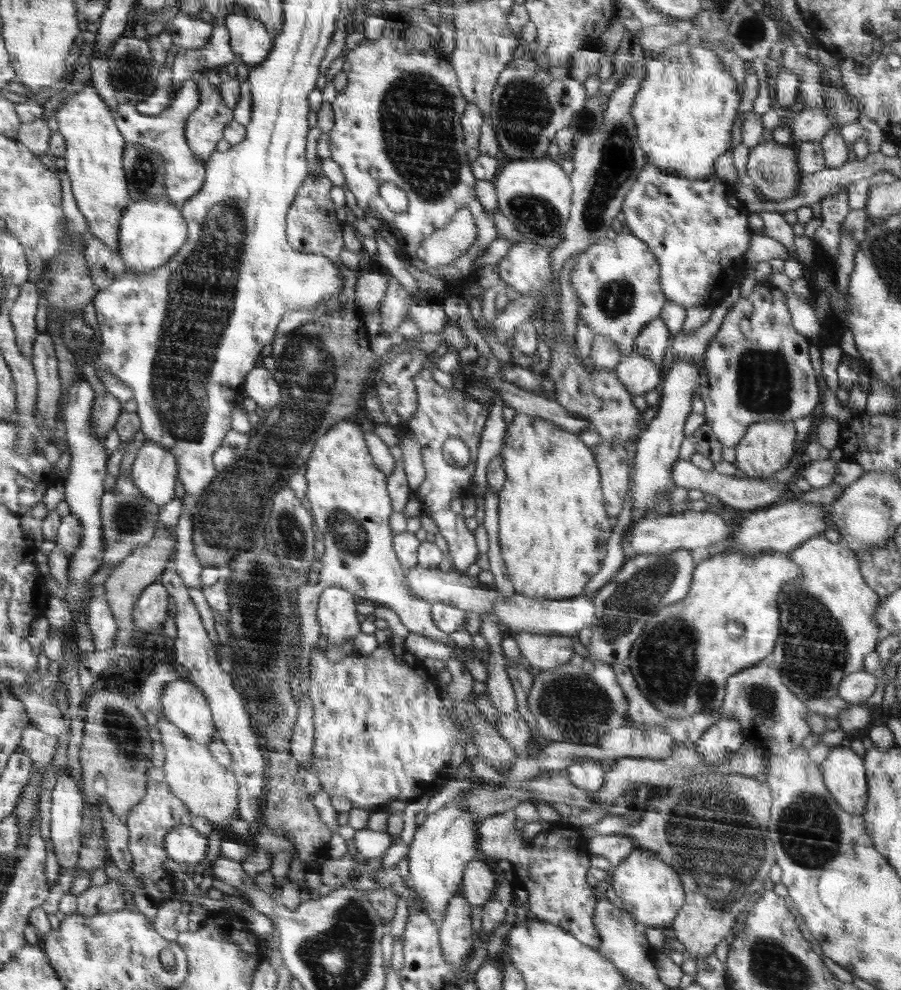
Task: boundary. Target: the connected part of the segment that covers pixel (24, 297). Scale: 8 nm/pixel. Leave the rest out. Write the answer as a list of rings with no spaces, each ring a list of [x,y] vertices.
[[[26,281],[26,284],[21,286],[21,294],[14,303],[11,319],[17,330],[19,338],[17,341],[22,352],[25,352],[26,358],[31,362],[34,338],[38,336],[36,320],[34,320],[36,308],[38,308],[36,284]]]

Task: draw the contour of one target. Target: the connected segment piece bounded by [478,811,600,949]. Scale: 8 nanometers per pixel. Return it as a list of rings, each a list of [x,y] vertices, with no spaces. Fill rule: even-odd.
[[[514,811],[500,812],[479,820],[479,850],[482,854],[508,860],[512,864],[517,873],[517,884],[528,892],[529,910],[534,913],[535,919],[557,925],[572,933],[581,944],[597,949],[600,936],[592,917],[599,895],[586,882],[591,854],[582,828],[560,824],[553,829],[542,829],[533,838],[525,838],[514,827],[516,820]]]

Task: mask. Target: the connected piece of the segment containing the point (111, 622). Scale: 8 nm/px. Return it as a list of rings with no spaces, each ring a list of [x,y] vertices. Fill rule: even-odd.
[[[92,596],[88,606],[88,626],[94,637],[94,648],[101,653],[113,649],[119,626],[104,596]]]

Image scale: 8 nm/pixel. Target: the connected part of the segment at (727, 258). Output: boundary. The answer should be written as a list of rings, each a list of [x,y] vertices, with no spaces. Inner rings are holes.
[[[649,162],[642,167],[636,182],[625,196],[623,226],[644,240],[656,253],[662,272],[662,289],[666,300],[680,306],[704,305],[710,300],[722,301],[734,289],[736,268],[750,244],[748,210],[736,200],[732,188],[717,176],[694,180],[659,169]]]

